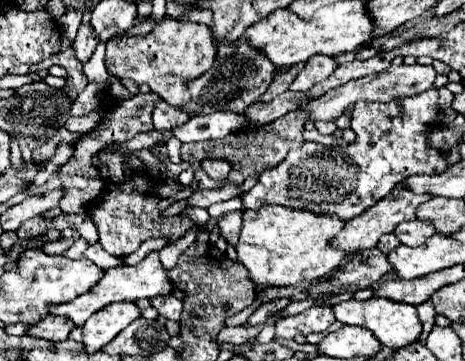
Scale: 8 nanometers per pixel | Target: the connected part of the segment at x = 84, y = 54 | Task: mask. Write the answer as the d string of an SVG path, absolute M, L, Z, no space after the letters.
M82 23L82 25L80 25L80 31L78 31L78 37L74 39L72 47L74 47L74 51L76 51L76 57L78 57L82 63L86 63L86 61L90 59L90 55L94 53L94 49L96 49L98 43L100 43L100 39L98 39L94 27Z

